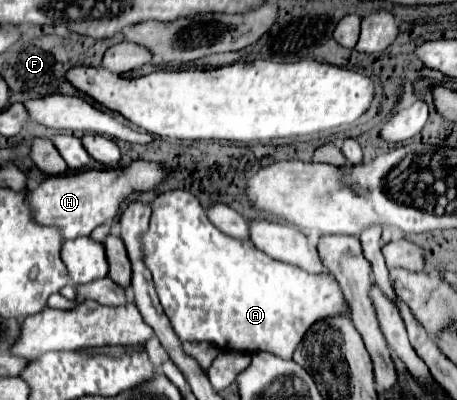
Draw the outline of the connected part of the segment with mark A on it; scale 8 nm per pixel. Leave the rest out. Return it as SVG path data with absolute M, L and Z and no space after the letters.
M170 190L156 196L150 228L142 236L142 258L152 272L160 304L174 332L184 342L210 342L224 350L240 352L264 350L290 360L298 342L318 318L346 312L342 290L332 276L306 274L302 268L262 254L252 242L240 242L222 234L208 222L198 198L186 190Z

